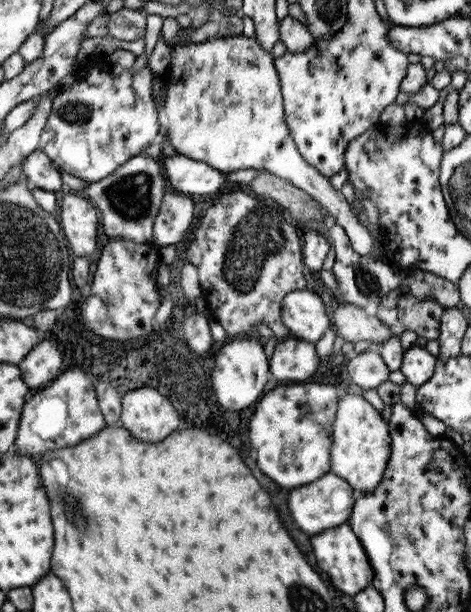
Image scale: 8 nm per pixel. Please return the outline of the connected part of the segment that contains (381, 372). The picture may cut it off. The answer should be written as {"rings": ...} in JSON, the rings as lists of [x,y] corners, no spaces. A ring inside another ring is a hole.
{"rings":[[[375,349],[352,354],[347,362],[346,370],[351,383],[367,390],[375,388],[388,380],[389,370],[380,354]]]}

